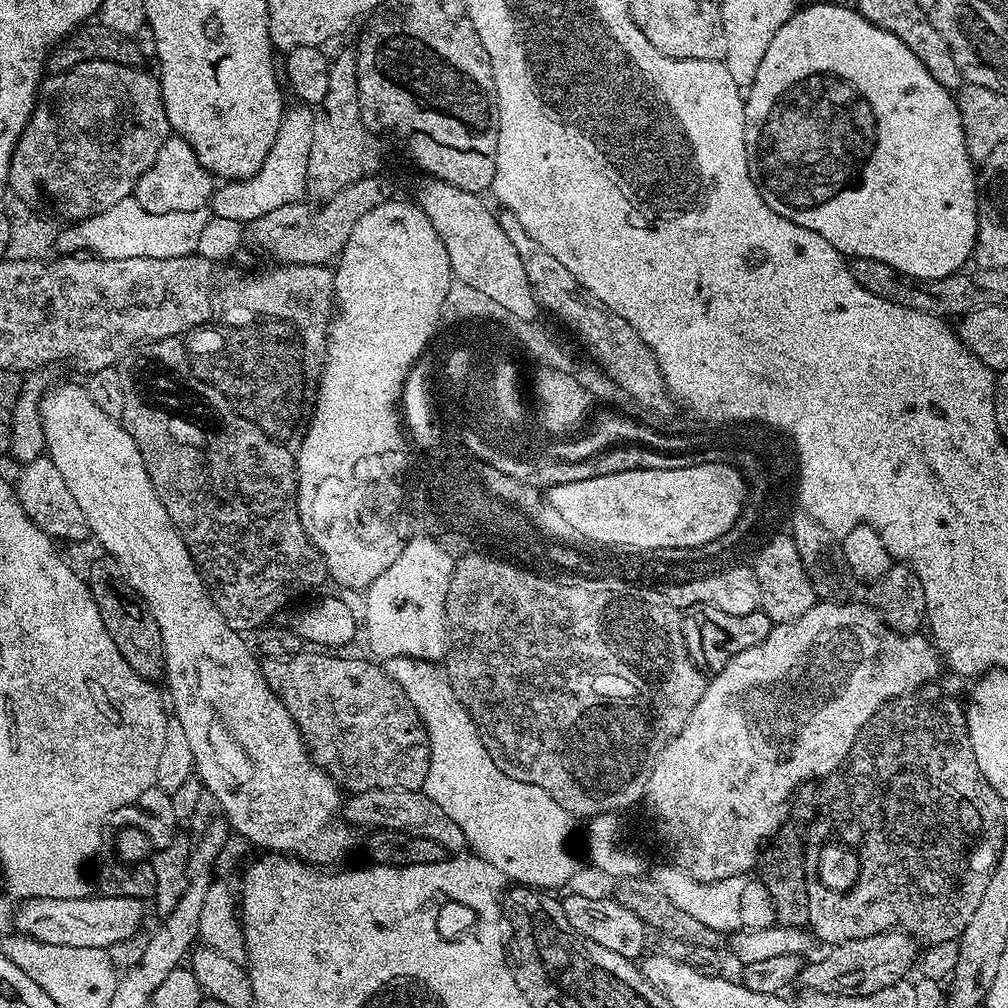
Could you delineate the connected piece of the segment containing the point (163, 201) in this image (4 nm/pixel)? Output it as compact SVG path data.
M172 134L166 142L162 142L162 150L158 150L158 158L154 158L150 170L146 170L142 178L138 178L134 198L138 206L142 206L142 210L150 210L150 214L178 214L186 210L198 210L205 207L211 201L213 191L212 173L204 169L202 162L198 162L198 154L194 154L194 150L181 136Z

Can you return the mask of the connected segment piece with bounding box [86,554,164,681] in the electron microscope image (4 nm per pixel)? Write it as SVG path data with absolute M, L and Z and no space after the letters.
M107 554L100 556L93 562L86 579L91 596L102 616L103 625L130 668L144 680L155 681L163 675L164 670L162 634L158 622L141 597L128 584L121 564Z

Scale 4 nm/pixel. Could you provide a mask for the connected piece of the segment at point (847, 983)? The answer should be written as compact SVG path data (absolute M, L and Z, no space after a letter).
M899 930L883 932L882 934L870 934L870 938L854 938L841 944L833 944L827 949L828 953L826 953L825 956L820 956L817 960L810 961L809 964L807 961L807 963L801 967L798 984L801 984L799 986L801 989L817 992L818 994L834 994L835 996L869 996L870 994L878 994L878 990L886 990L886 986L894 986L899 980L905 979L905 977L909 975L908 971L910 971L911 968L913 971L914 965L918 960L918 951L916 952L916 948L918 949L918 942L912 936L909 936L908 933Z

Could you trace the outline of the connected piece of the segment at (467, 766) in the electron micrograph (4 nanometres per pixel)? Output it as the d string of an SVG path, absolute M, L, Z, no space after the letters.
M389 656L386 660L386 671L398 686L410 698L414 710L428 731L430 742L430 770L426 774L423 792L428 795L443 812L460 826L465 835L467 847L475 855L482 857L490 866L494 866L509 881L520 886L531 886L536 890L556 890L559 884L564 884L576 875L578 861L568 853L568 835L572 832L573 817L569 816L546 790L538 786L530 786L530 782L518 782L510 778L490 758L486 746L482 742L476 723L470 714L458 702L454 690L448 681L448 673L439 663L431 660L419 660L409 656Z

